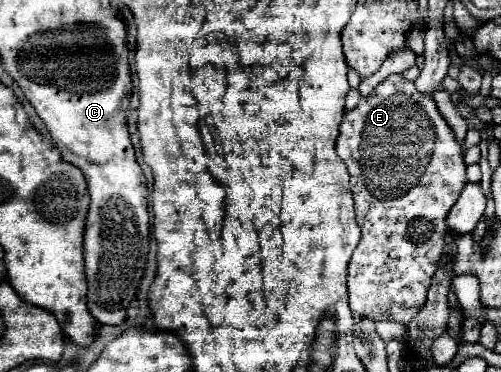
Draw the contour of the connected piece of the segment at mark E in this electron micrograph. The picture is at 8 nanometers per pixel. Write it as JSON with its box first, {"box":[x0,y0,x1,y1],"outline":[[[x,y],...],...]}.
{"box":[336,75,466,325],"outline":[[[390,75],[386,81],[382,81],[368,97],[362,97],[360,103],[352,109],[346,111],[342,117],[342,123],[338,125],[338,141],[336,141],[336,153],[340,155],[340,159],[346,163],[348,173],[350,173],[350,191],[354,195],[354,207],[356,207],[356,223],[362,229],[362,239],[358,243],[358,247],[352,253],[352,259],[348,263],[348,301],[350,301],[350,309],[356,317],[368,317],[372,321],[400,321],[404,325],[408,325],[418,311],[422,309],[424,301],[426,301],[426,291],[432,283],[432,275],[438,269],[440,263],[440,255],[442,255],[442,247],[444,247],[444,237],[448,233],[446,229],[446,213],[452,209],[452,205],[456,203],[460,191],[466,185],[466,163],[464,163],[464,153],[462,153],[462,145],[454,139],[452,129],[448,127],[448,123],[442,119],[436,103],[432,97],[422,97],[422,93],[418,93],[418,89],[414,89],[414,81],[406,81],[402,75]]]}

